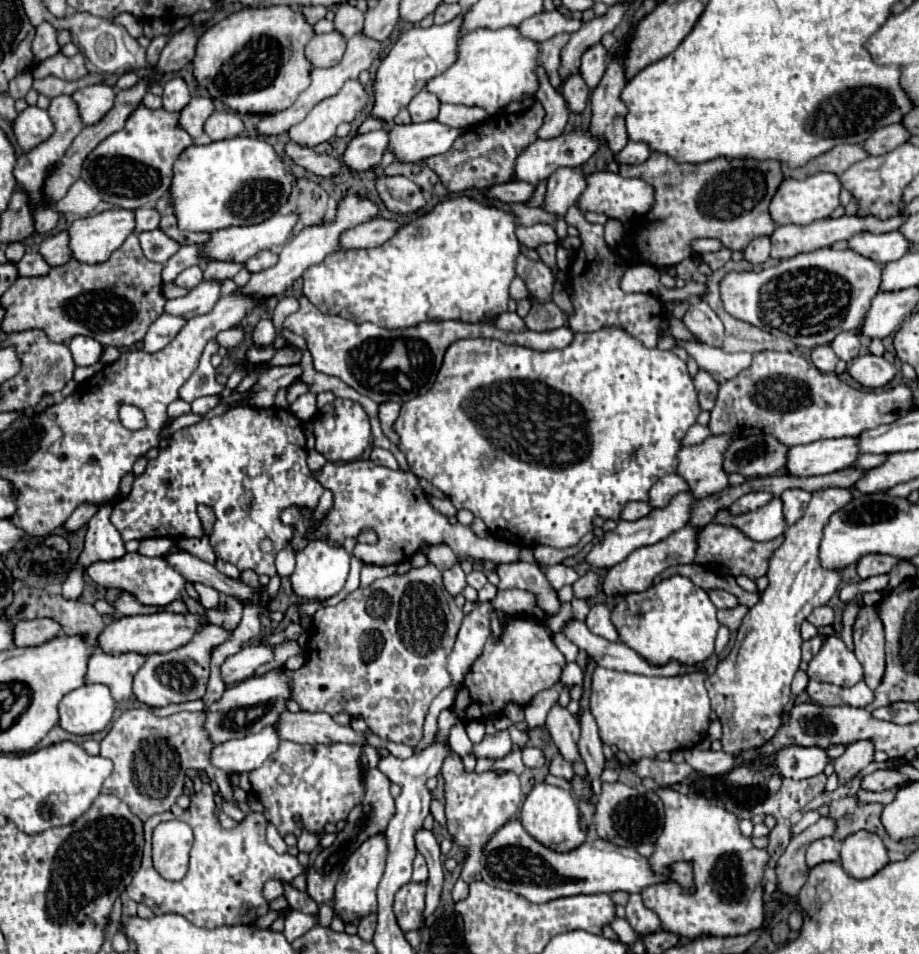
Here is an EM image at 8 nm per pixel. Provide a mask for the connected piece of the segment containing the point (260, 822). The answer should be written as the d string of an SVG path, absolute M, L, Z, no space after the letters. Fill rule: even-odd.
M205 783L201 787L199 793L195 793L195 797L191 799L191 807L181 815L175 817L173 813L163 813L163 815L153 815L151 819L145 821L145 851L143 851L143 863L141 869L135 873L133 881L127 887L127 895L137 901L147 905L155 915L167 915L167 913L177 913L183 915L187 921L191 921L197 927L205 927L205 929L215 929L219 925L247 925L253 923L255 919L263 917L267 913L267 901L261 895L263 883L269 879L285 879L291 881L293 877L301 875L305 871L305 867L297 861L297 857L289 855L289 853L275 853L267 841L265 841L265 827L267 827L267 819L263 813L251 813L247 815L245 821L241 821L235 829L223 829L217 821L217 807L213 803L213 789ZM171 819L179 819L179 821L187 821L193 827L193 849L191 849L191 867L187 871L187 875L183 877L183 881L167 881L163 879L153 863L151 863L151 835L153 829L161 823L161 821L171 821Z

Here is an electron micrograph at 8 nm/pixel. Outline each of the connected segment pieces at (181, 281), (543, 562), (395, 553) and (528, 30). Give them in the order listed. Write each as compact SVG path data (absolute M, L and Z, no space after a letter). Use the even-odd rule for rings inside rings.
M195 265L195 267L187 267L187 269L175 279L175 283L177 283L179 287L191 289L191 287L197 287L197 285L201 283L201 279L203 279L203 269Z
M589 532L581 539L578 545L567 547L567 549L555 549L555 547L549 547L549 545L537 545L537 547L533 547L533 557L535 557L535 561L537 561L539 567L551 567L551 565L561 563L561 561L567 559L567 557L577 555L593 538L593 532Z
M353 461L353 463L327 463L321 473L315 475L319 483L323 483L325 489L333 491L333 509L323 519L321 527L311 533L309 539L303 539L303 531L309 525L311 515L307 519L299 519L299 511L295 507L287 507L281 511L281 523L283 525L295 525L295 539L291 541L291 547L295 551L303 549L307 541L327 537L331 543L341 545L347 537L355 539L363 527L371 527L379 535L377 545L365 545L355 543L353 555L361 559L363 563L371 565L389 565L389 563L403 563L409 561L409 557L419 549L421 543L447 543L459 557L473 557L481 561L493 561L493 563L517 563L519 561L519 545L499 541L495 537L481 539L471 533L465 525L451 525L445 515L435 511L427 495L417 483L417 477L413 473L403 471L391 471L387 467L379 467L371 461Z
M557 9L553 11L543 11L539 15L533 15L531 19L525 19L519 25L519 31L527 35L529 39L535 39L537 43L543 43L559 33L575 33L583 27L581 19L571 19L559 13Z

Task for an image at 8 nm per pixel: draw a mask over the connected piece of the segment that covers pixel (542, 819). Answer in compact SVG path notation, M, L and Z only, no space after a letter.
M545 781L535 783L521 809L521 823L529 835L555 851L571 851L587 841L587 831L581 827L581 811L573 795Z

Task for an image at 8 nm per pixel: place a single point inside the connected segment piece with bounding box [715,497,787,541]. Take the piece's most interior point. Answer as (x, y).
(767, 523)

